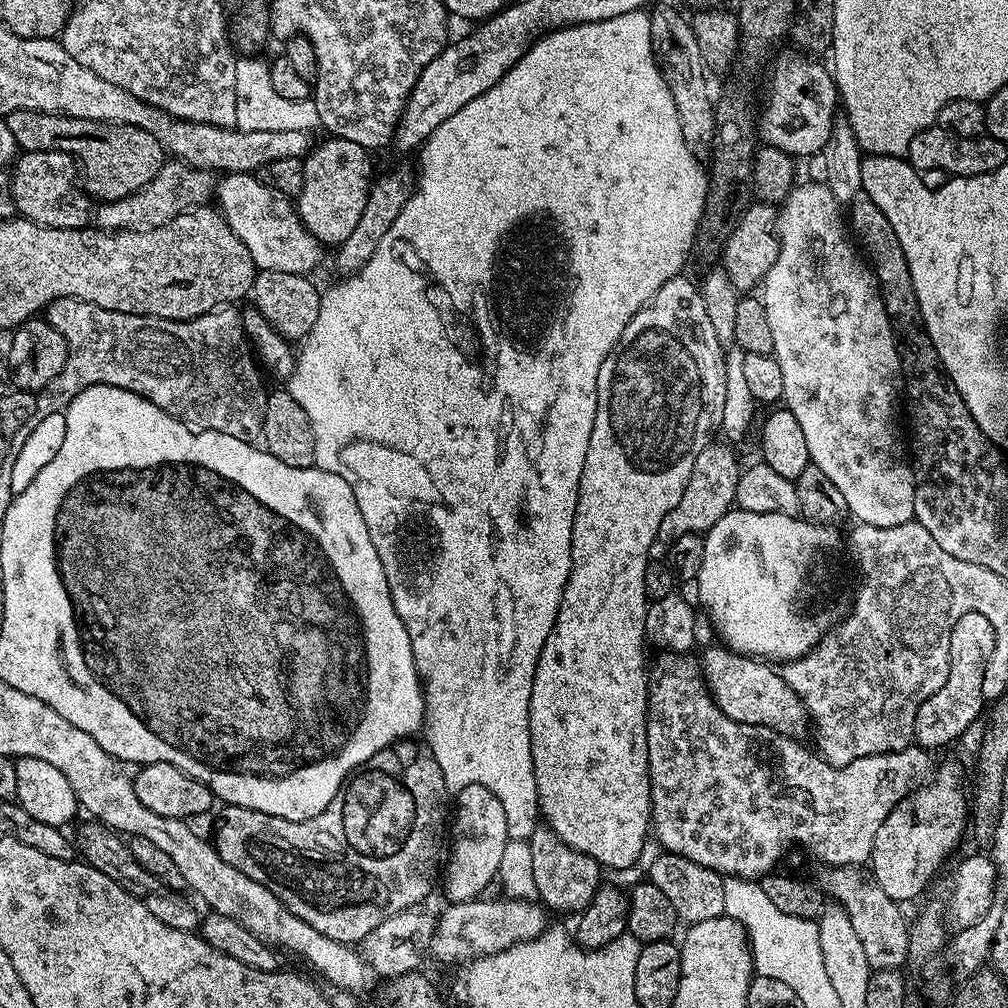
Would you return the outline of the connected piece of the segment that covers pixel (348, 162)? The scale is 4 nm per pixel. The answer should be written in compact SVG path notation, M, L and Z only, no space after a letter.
M329 135L303 157L302 190L294 197L294 207L300 220L322 246L339 246L358 226L366 198L374 183L369 149L341 136Z

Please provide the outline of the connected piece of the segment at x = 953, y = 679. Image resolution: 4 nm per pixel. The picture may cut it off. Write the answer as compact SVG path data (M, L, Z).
M971 612L962 614L958 622L954 622L954 630L950 630L950 650L948 651L948 673L946 674L946 683L942 690L930 694L922 706L918 706L918 714L914 718L914 740L919 747L929 750L944 748L947 744L952 744L961 739L964 731L977 723L981 719L980 711L986 708L984 699L984 675L986 666L990 662L990 654L994 654L994 626L990 626L990 621L983 614Z

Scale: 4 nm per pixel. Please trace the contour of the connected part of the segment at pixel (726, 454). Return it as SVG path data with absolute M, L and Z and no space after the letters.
M709 442L702 454L698 454L694 470L690 470L690 482L686 482L686 490L682 490L682 499L678 501L678 506L674 506L674 510L670 510L670 514L666 514L666 518L662 518L661 541L671 542L691 532L707 534L714 522L718 522L718 518L722 518L733 507L742 464L736 461L727 443L716 443Z

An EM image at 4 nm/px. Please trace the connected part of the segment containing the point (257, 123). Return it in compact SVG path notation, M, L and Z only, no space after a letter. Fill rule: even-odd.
M242 56L235 64L235 122L243 132L267 130L315 131L320 125L313 99L289 102L275 93L270 81L269 63L258 56Z

